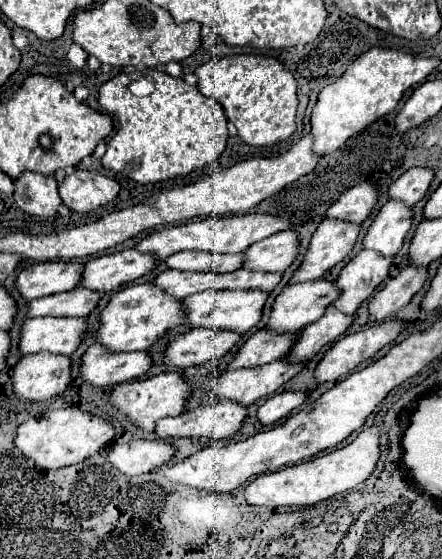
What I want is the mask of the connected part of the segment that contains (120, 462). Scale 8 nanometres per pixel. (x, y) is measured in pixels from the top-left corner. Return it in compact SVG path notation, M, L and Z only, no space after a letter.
M132 440L126 444L114 444L108 452L108 460L124 476L138 476L166 464L172 454L174 446L164 440Z

